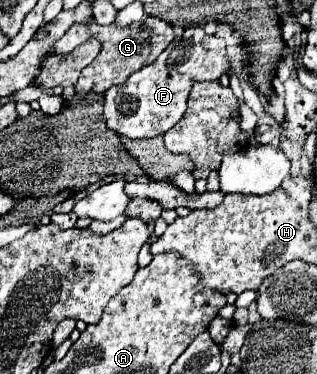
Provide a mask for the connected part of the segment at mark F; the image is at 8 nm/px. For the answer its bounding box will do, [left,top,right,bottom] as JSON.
[104,26,228,138]

